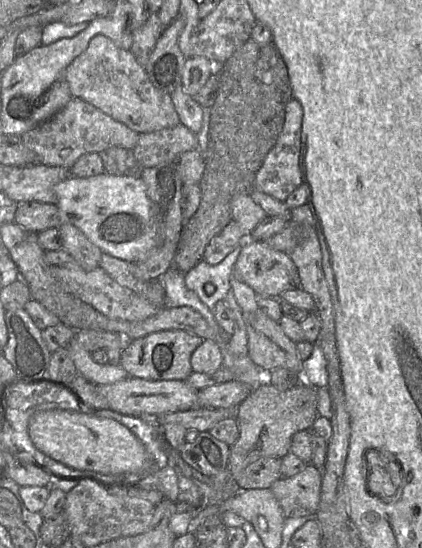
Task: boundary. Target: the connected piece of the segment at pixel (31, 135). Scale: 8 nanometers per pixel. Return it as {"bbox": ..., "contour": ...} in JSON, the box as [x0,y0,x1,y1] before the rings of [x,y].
{"bbox":[20,97,139,169],"contour":[[[72,97],[51,118],[20,136],[21,142],[36,154],[39,164],[68,169],[85,153],[101,153],[113,145],[121,145],[127,150],[132,150],[138,138],[139,133],[76,97]]]}

